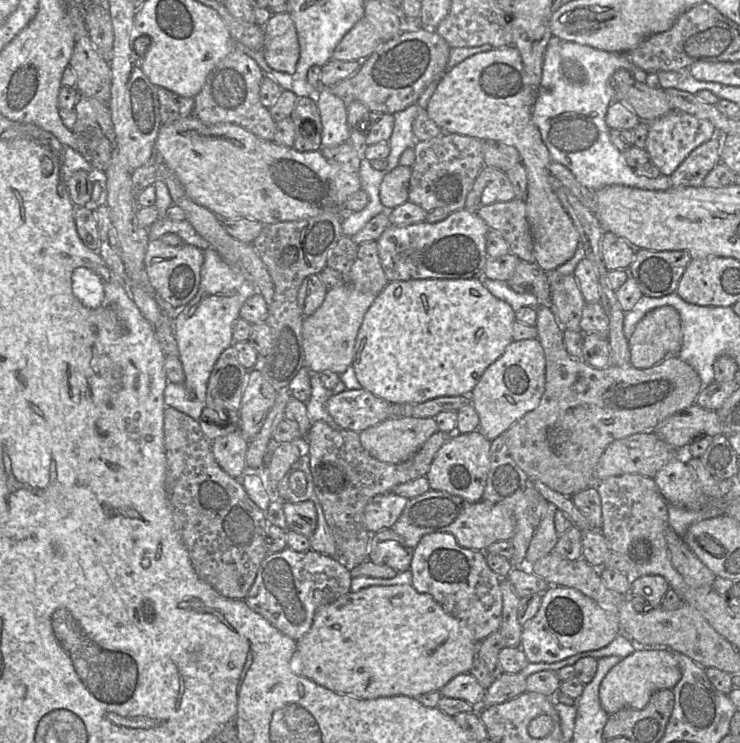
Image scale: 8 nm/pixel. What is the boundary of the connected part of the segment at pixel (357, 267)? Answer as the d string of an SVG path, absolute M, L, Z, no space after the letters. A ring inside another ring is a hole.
M377 241L364 242L359 245L358 253L346 282L363 293L378 295L388 284L383 271Z

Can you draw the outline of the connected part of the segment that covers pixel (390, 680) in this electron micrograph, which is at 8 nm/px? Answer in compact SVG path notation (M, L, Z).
M412 585L370 586L357 592L349 592L331 604L321 606L315 613L310 630L297 641L297 650L292 658L293 672L301 675L318 685L335 693L358 699L376 699L403 695L412 698L432 691L441 690L454 677L462 673L469 673L478 655L479 643L475 641L471 632L455 617L448 614L432 596L419 593Z

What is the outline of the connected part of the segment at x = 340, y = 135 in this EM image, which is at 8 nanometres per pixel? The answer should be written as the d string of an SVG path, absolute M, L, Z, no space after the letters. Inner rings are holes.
M321 88L315 97L322 122L322 148L333 148L349 142L347 106L329 88Z

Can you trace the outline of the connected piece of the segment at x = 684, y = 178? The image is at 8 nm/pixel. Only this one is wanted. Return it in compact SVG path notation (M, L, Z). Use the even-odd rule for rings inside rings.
M711 138L694 149L670 175L672 187L699 187L720 162L721 139Z

